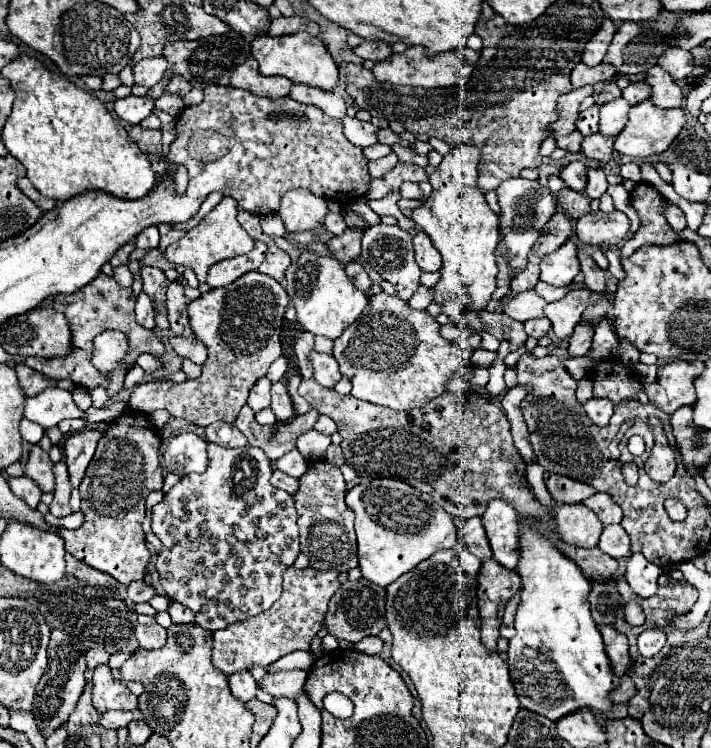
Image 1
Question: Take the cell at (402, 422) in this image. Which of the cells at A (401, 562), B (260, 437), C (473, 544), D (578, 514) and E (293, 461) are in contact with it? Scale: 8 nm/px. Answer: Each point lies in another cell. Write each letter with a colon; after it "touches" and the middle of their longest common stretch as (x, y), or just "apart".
A: touches (418, 490)
B: touches (316, 410)
C: touches (470, 517)
D: touches (553, 522)
E: apart

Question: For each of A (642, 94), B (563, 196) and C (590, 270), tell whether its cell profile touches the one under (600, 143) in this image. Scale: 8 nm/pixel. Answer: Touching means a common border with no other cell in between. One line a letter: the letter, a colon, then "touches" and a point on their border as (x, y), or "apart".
A: apart
B: apart
C: apart

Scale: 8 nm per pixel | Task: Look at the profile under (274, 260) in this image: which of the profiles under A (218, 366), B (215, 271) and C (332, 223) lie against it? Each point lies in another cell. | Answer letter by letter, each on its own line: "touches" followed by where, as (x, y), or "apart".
A: touches (271, 276)
B: touches (265, 254)
C: apart

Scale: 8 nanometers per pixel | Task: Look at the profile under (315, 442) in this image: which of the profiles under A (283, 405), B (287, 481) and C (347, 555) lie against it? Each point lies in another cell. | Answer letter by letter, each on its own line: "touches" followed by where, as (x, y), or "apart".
A: apart
B: apart
C: touches (316, 459)

